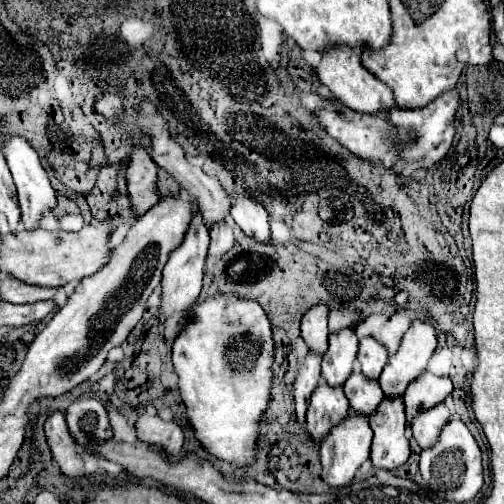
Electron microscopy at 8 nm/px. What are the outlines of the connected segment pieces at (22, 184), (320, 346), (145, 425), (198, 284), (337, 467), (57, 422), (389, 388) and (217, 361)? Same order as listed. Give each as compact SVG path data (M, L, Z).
M6 134L2 136L2 154L6 158L6 164L12 172L16 190L18 190L18 202L20 202L20 210L22 210L22 222L26 226L26 230L34 230L38 228L38 222L42 218L44 210L52 210L56 206L56 196L54 196L54 188L50 186L48 174L40 164L40 156L38 152L30 146L30 142L18 134Z
M318 302L302 316L302 338L310 346L310 350L324 354L328 348L328 304Z
M142 414L136 422L138 438L142 442L152 442L162 446L170 456L178 456L184 444L184 432L174 420L162 420L160 416Z
M192 200L192 208L194 208L194 212L192 212L190 226L184 234L184 240L170 254L170 260L168 260L168 264L164 266L164 272L162 272L162 306L160 306L160 312L164 314L164 318L168 318L172 312L190 310L194 306L200 290L202 290L202 266L204 266L204 260L206 260L210 236L208 236L208 228L204 224L204 218L202 218L202 212L200 212L196 200Z
M350 412L322 440L322 448L320 448L322 480L326 484L330 484L330 486L346 486L346 484L350 484L356 470L370 456L370 444L372 444L372 428L368 426L368 416L360 416L356 412Z
M52 410L44 424L48 444L52 448L54 460L60 464L60 470L70 478L84 476L82 458L78 454L78 444L72 440L64 414L60 410Z
M416 318L406 330L398 350L388 358L378 382L386 396L402 396L404 388L426 370L436 348L436 330L430 320Z
M218 292L212 298L206 298L204 302L196 304L192 316L194 318L184 324L182 332L178 334L172 346L174 370L180 376L178 390L186 404L190 424L196 430L196 438L212 456L236 466L252 464L256 458L254 444L258 438L258 422L264 410L268 408L272 382L270 366L274 360L274 342L266 312L256 300Z

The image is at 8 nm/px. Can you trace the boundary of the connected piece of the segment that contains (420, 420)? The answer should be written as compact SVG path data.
M436 404L434 408L428 408L424 412L418 412L412 422L410 428L414 432L414 438L418 440L418 444L422 448L428 448L436 442L436 436L440 434L440 428L448 422L448 408L444 404Z

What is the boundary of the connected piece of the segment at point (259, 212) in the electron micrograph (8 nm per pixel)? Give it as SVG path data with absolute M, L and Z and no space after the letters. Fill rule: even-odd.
M238 196L236 200L232 200L230 216L246 236L252 236L260 242L266 242L270 238L268 212L260 202L252 200L250 196Z

